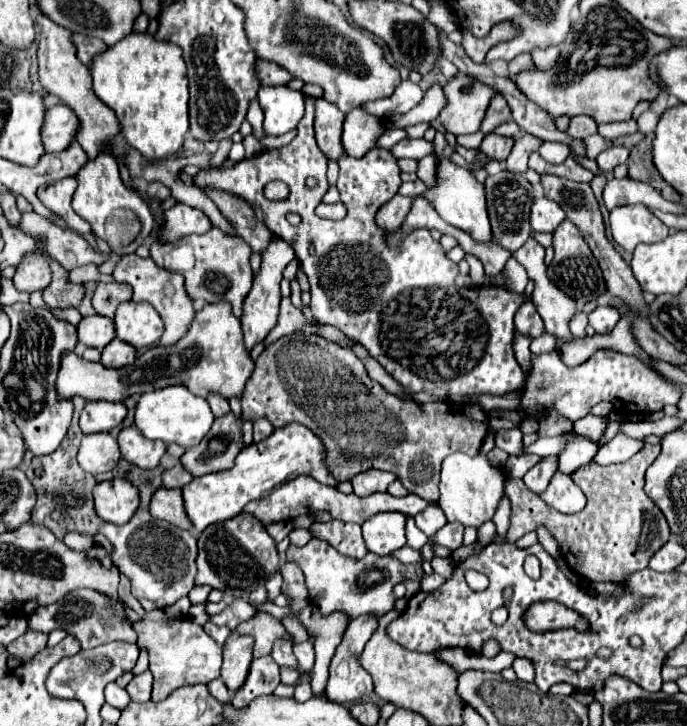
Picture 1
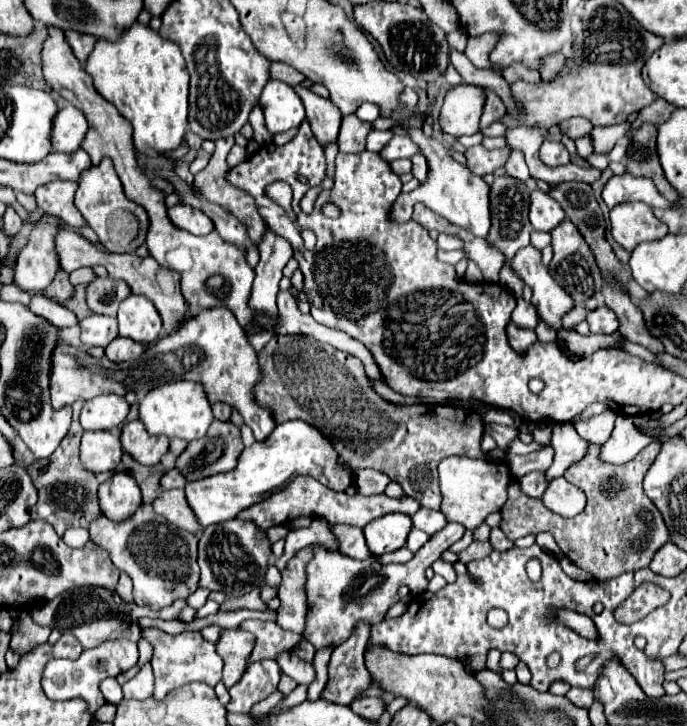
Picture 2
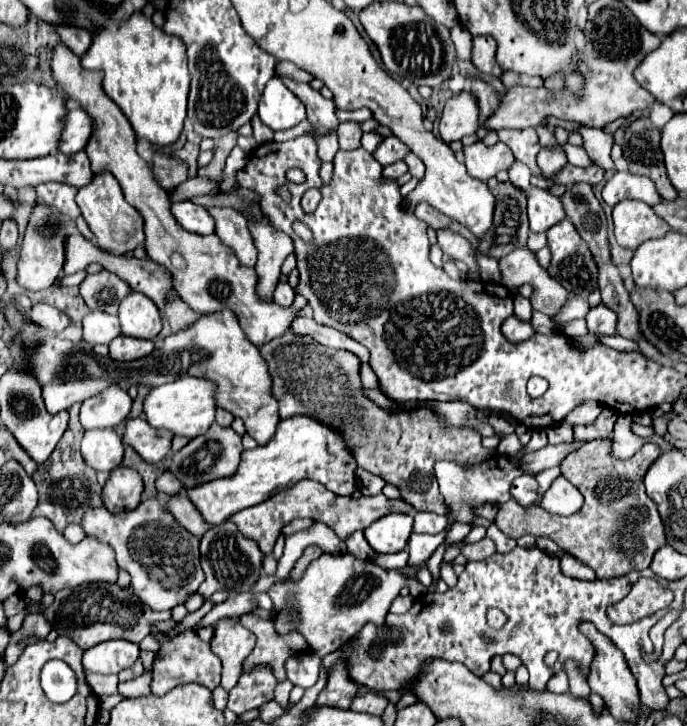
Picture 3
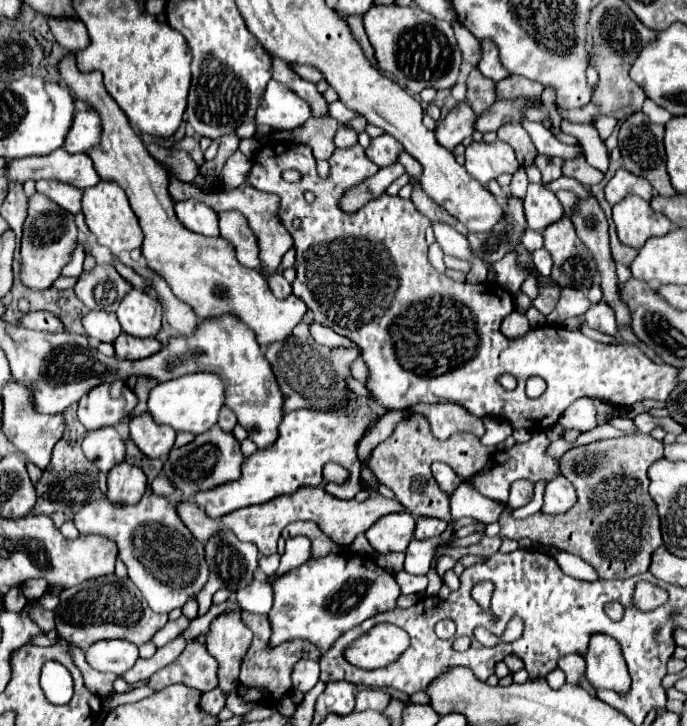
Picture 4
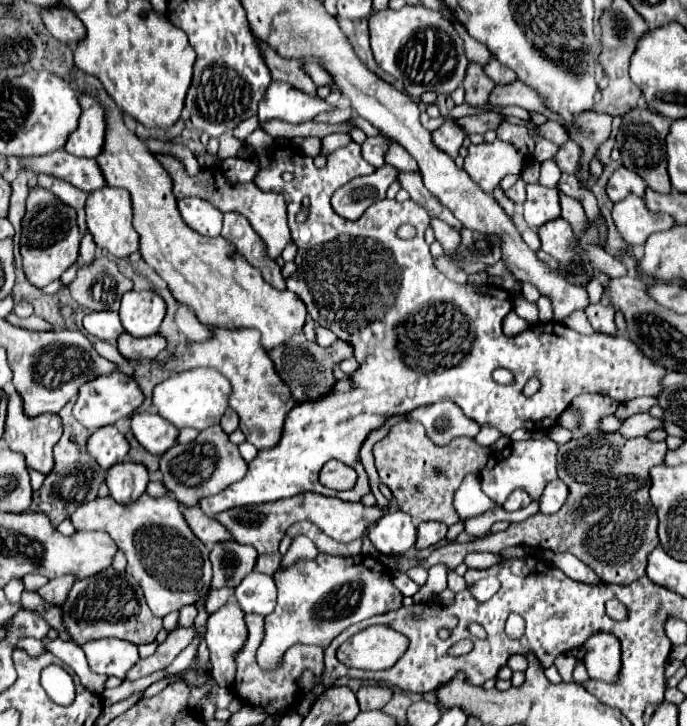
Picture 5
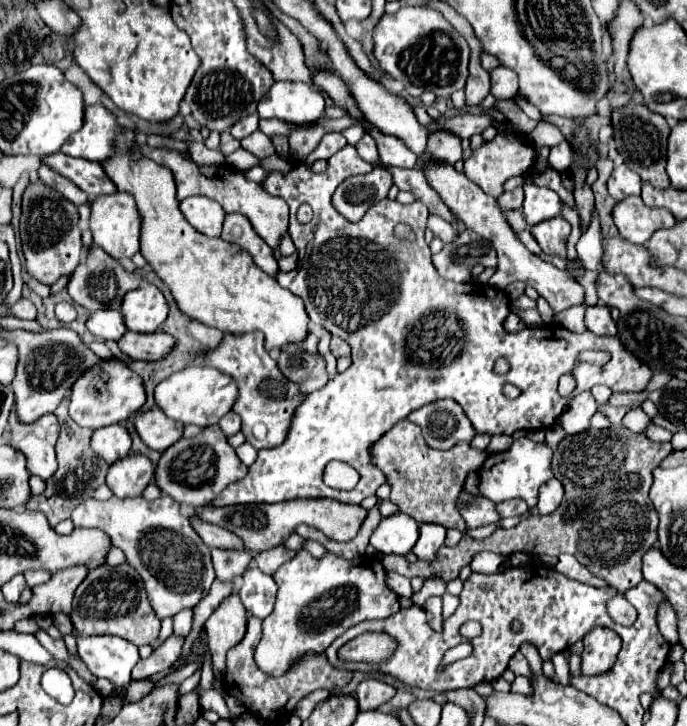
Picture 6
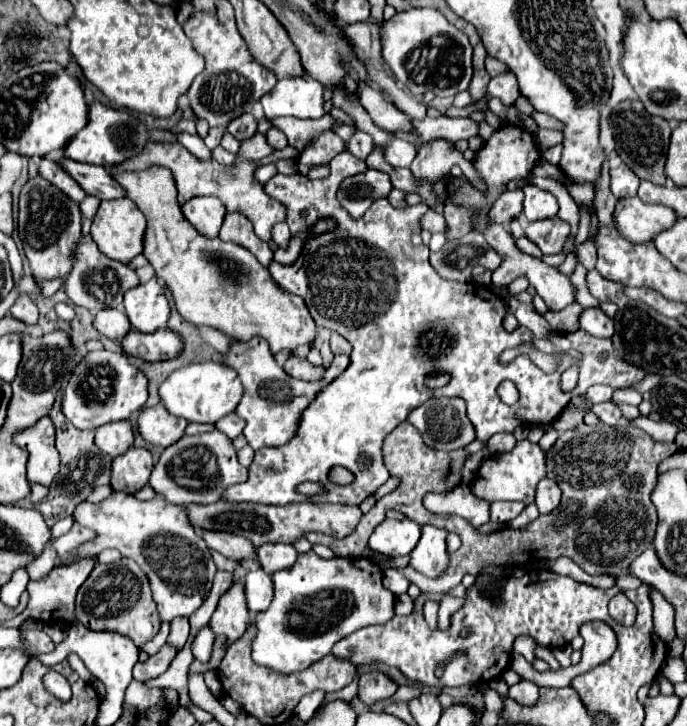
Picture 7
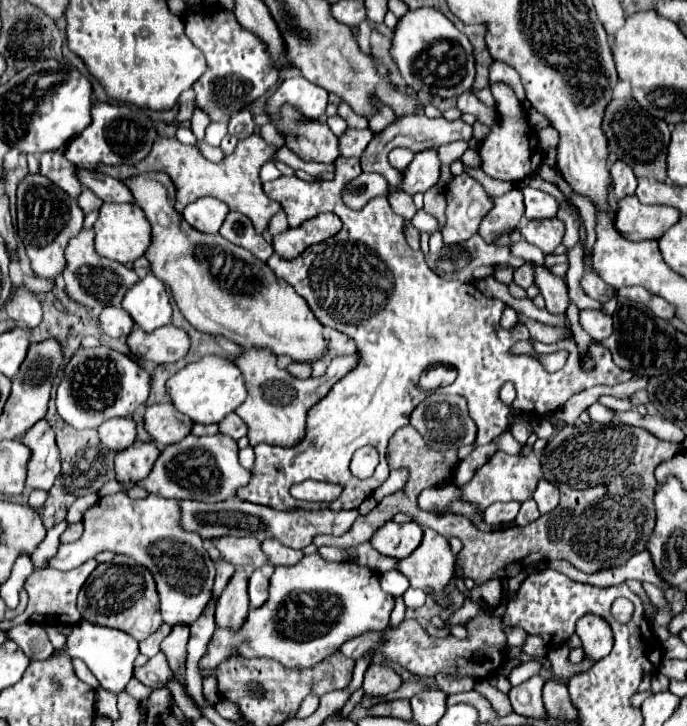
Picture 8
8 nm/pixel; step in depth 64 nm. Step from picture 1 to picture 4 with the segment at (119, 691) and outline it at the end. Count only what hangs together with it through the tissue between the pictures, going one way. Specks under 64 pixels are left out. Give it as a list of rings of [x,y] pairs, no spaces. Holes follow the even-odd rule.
[[[70,646],[70,652],[72,652],[72,658],[76,660],[76,666],[80,668],[82,676],[84,676],[84,684],[86,688],[92,692],[92,694],[98,694],[98,696],[106,696],[108,692],[112,692],[112,684],[114,680],[118,678],[116,674],[100,674],[96,670],[92,670],[86,660],[84,660],[84,652],[76,646]]]

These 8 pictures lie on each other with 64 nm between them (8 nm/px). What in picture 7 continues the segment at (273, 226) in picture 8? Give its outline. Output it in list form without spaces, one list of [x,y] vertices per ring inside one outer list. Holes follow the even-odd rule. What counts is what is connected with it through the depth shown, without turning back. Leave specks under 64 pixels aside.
[[[276,224],[276,230],[274,230],[274,236],[272,240],[280,246],[280,248],[288,248],[288,240],[290,238],[290,232],[288,232],[288,224]]]

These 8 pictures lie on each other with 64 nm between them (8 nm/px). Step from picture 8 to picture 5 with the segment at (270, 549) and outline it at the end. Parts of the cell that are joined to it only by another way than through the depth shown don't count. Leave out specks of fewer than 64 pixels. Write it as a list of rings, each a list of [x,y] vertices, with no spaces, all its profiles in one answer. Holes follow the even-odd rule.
[[[280,552],[272,554],[272,556],[258,556],[258,562],[256,562],[256,570],[262,572],[262,574],[268,574],[272,576],[278,568],[280,568]]]

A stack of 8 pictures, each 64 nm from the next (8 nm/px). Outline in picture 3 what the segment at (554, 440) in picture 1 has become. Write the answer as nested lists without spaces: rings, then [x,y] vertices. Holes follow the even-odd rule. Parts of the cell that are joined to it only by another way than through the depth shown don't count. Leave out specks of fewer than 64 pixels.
[[[512,433],[500,441],[497,447],[497,452],[500,455],[511,456],[520,452],[523,447],[524,446],[521,444],[516,434]]]

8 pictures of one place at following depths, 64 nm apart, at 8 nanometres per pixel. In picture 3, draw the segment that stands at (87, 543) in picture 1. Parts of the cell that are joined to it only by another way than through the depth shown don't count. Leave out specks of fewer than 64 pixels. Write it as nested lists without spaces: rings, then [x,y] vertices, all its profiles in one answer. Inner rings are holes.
[[[70,524],[70,526],[64,530],[64,536],[68,536],[68,540],[70,540],[72,544],[78,544],[78,542],[82,542],[82,540],[86,538],[86,532],[82,530],[82,526]]]

